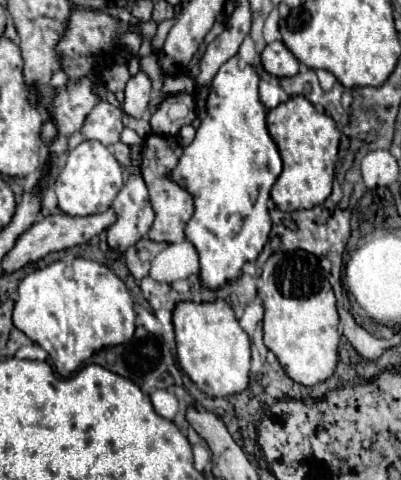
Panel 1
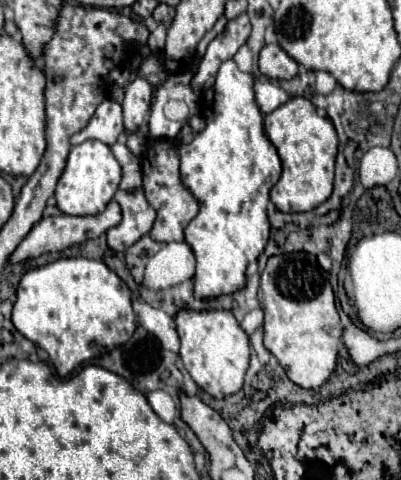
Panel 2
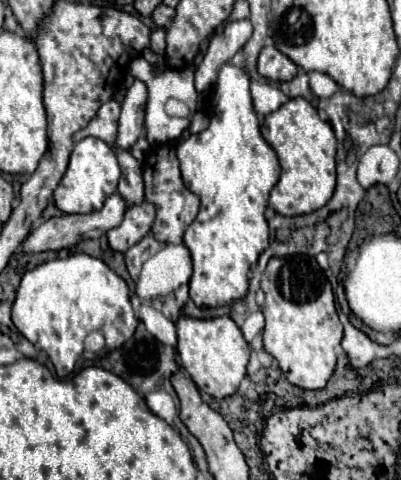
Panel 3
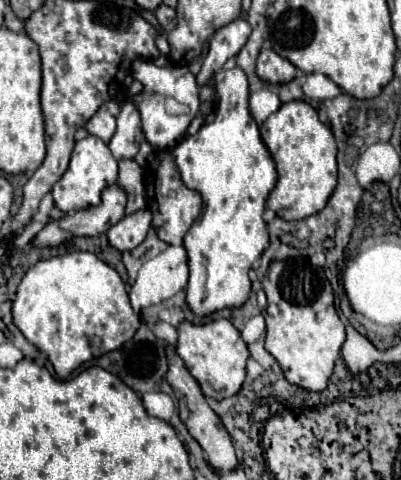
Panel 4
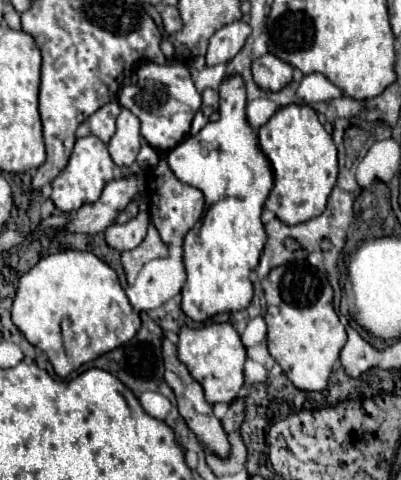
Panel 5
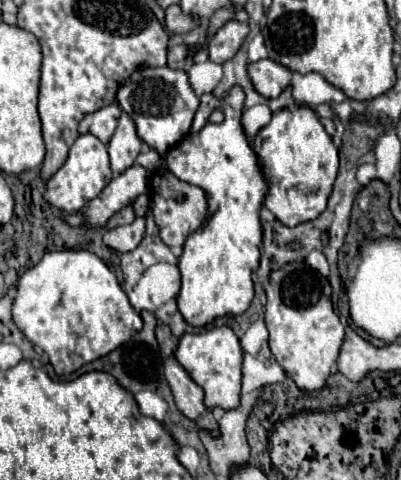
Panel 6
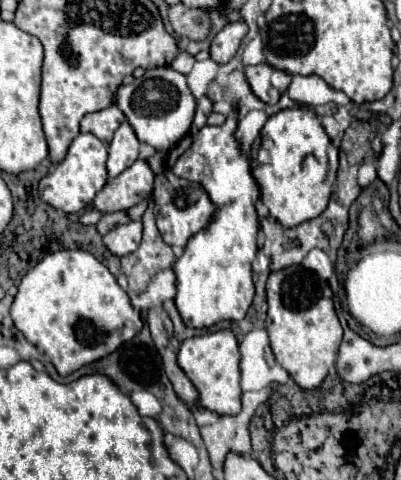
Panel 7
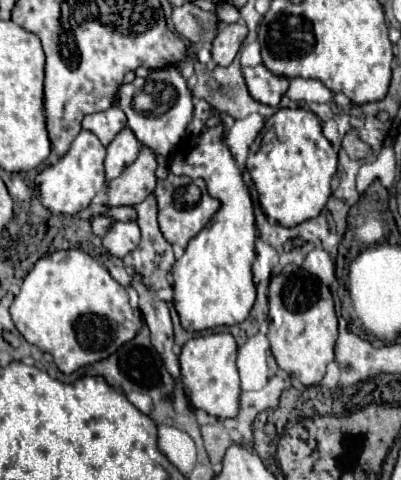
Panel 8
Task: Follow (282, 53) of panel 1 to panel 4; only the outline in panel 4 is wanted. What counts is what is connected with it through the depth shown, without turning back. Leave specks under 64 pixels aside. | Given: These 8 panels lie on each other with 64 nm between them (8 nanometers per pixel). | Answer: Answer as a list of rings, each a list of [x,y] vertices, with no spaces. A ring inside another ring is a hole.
[[[264,48],[256,60],[256,74],[268,84],[286,84],[294,78],[296,66],[286,58],[278,56],[274,50]]]

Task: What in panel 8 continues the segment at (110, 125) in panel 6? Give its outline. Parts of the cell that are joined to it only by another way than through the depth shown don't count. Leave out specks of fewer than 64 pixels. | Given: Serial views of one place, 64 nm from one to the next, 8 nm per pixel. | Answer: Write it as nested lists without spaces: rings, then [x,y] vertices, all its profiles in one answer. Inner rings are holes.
[[[112,106],[110,110],[98,114],[88,114],[82,120],[82,128],[94,132],[104,146],[108,146],[116,138],[116,132],[120,132],[120,128],[124,126],[126,126],[126,116],[118,106]]]

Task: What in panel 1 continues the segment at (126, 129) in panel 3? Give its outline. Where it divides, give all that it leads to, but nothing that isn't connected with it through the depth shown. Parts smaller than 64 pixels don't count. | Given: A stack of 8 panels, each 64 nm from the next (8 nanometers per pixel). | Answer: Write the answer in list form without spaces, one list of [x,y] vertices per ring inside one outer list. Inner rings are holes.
[[[144,72],[132,76],[126,84],[126,98],[122,102],[124,114],[132,118],[144,118],[150,104],[150,80]]]

